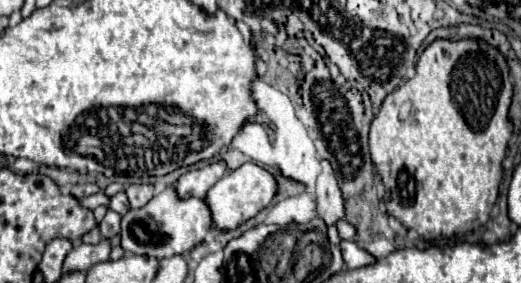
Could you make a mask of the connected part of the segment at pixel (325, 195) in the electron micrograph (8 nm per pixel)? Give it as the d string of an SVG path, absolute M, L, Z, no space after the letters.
M324 160L322 162L322 172L316 182L316 194L318 194L318 216L328 224L336 224L346 216L344 210L344 196L340 192L340 186L334 178L332 166Z

